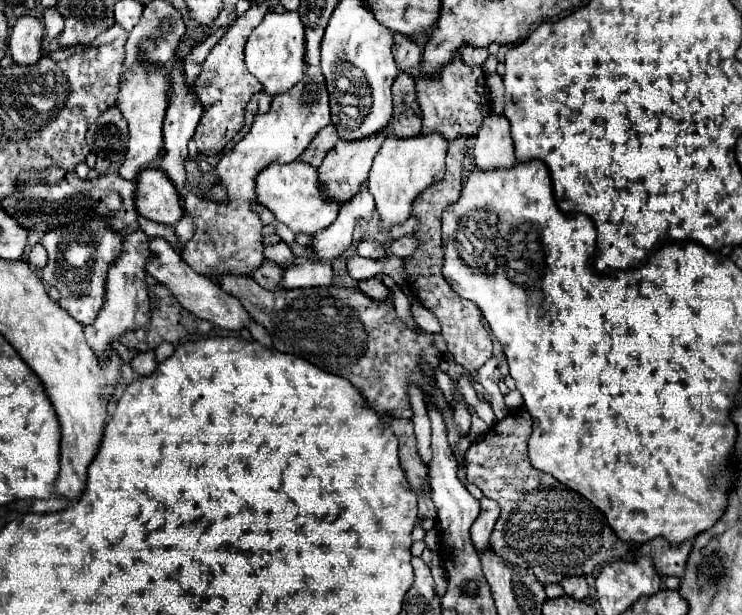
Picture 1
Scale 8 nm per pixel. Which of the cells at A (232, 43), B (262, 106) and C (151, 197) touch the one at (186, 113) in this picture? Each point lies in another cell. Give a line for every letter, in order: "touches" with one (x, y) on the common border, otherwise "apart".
A: touches (201, 112)
B: apart
C: touches (168, 178)

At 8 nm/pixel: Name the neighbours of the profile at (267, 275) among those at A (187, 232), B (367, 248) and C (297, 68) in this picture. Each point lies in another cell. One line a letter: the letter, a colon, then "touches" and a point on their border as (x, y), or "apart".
A: apart
B: apart
C: apart

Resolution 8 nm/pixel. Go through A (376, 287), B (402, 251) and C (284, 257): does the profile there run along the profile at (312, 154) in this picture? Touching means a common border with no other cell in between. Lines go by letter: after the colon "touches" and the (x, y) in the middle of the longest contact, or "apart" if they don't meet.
A: apart
B: apart
C: apart

